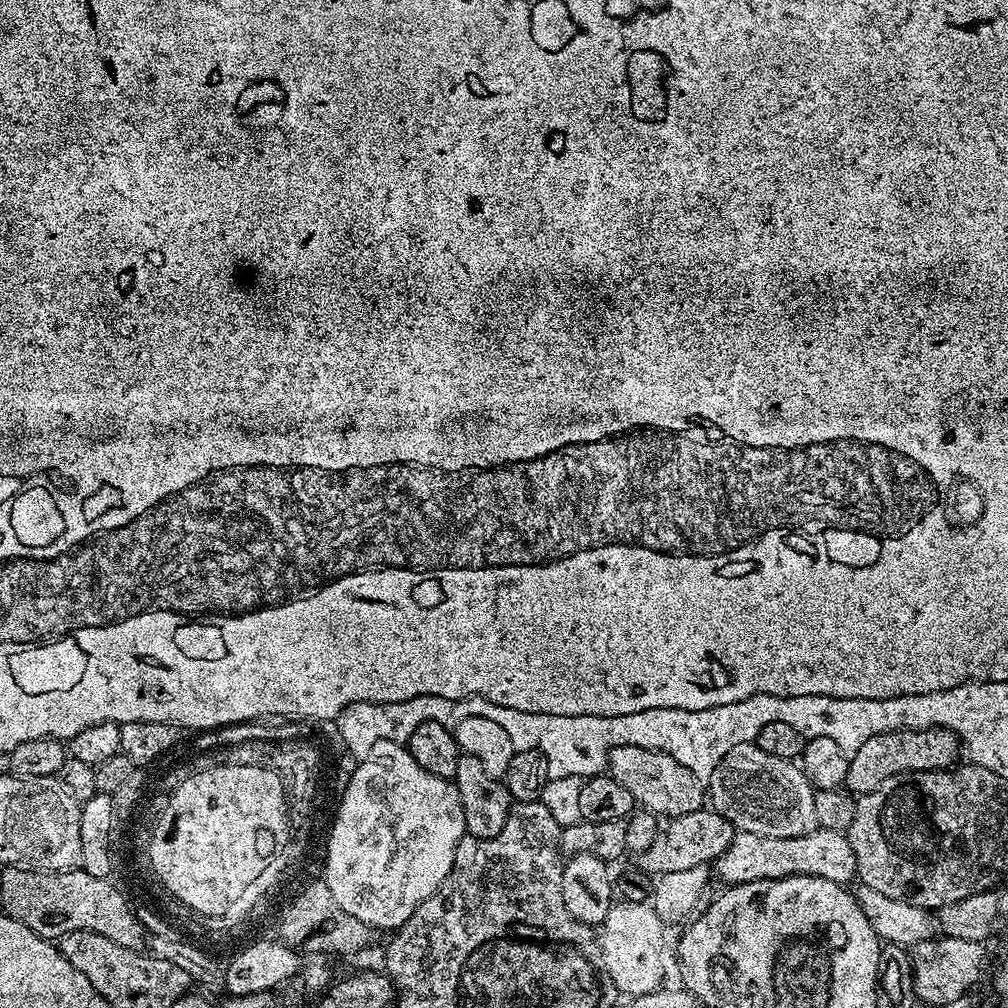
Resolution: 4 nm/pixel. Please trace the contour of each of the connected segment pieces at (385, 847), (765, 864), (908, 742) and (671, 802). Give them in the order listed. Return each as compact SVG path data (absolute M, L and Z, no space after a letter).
M379 740L367 756L372 759L372 792L356 792L356 814L348 816L340 812L328 856L324 858L322 878L330 886L330 894L334 894L334 902L346 914L358 918L358 922L366 922L373 930L395 930L412 917L414 910L450 874L454 850L466 834L462 802L455 783L422 770L404 744Z
M817 826L814 831L798 838L770 838L769 836L759 836L749 832L737 831L733 835L730 846L721 856L714 861L714 876L720 880L725 880L725 885L745 884L746 882L758 882L759 880L777 880L787 876L813 876L814 878L826 878L830 882L838 882L847 885L848 880L855 881L856 859L854 852L850 850L847 835L843 832L826 830Z
M944 728L900 729L874 735L849 757L845 789L856 796L873 792L886 778L917 772L947 771L957 763L960 743Z
M618 746L608 752L606 772L630 793L632 801L641 809L655 812L657 817L681 816L705 807L705 785L694 774L690 774L686 766L674 762L674 758L664 752L653 752L650 748L638 746Z

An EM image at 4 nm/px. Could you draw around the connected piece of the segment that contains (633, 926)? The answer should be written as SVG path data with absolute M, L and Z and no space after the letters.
M613 903L609 908L603 924L598 928L598 943L600 946L600 963L605 977L612 979L612 984L620 992L625 992L625 997L631 998L650 994L661 987L660 979L664 976L664 925L665 921L656 912L651 903L626 904Z

